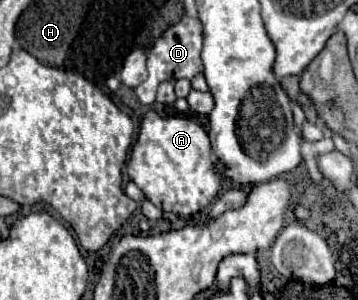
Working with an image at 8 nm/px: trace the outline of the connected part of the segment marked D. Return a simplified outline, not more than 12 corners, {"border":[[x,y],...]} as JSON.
{"border":[[180,18],[154,40],[148,78],[136,88],[156,100],[164,80],[202,72],[202,22]]}

